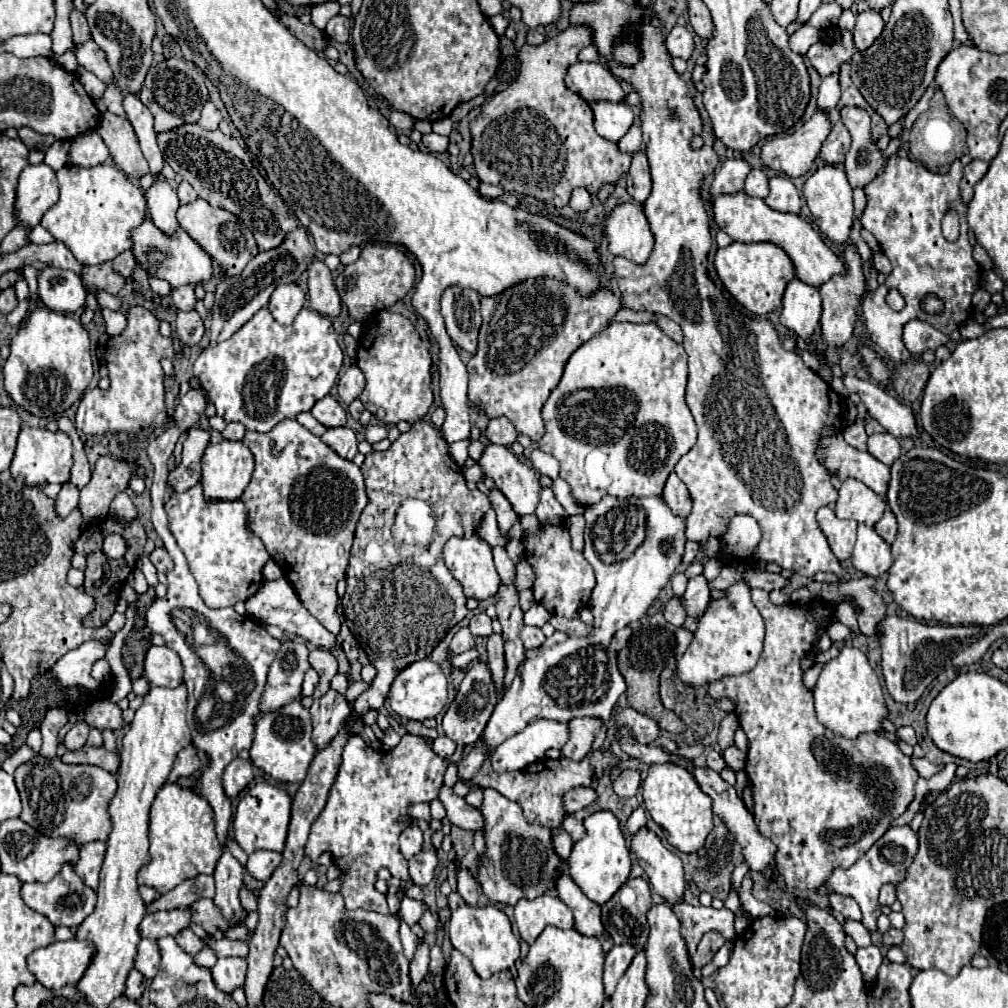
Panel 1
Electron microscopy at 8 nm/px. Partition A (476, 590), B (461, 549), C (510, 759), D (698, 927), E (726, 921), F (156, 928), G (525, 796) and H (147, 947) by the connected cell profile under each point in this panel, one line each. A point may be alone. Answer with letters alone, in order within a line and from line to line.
A B
C
D E
F
G
H

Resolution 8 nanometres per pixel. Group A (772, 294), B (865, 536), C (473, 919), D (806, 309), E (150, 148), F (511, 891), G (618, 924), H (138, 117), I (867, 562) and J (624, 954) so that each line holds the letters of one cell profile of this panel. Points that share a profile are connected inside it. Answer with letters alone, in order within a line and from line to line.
A
B I
C
D
E H
F
G
J

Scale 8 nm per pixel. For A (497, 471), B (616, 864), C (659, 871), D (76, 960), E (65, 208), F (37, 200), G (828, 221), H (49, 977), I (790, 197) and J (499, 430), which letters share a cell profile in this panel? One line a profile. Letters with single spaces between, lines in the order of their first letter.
A
B
C
D H
E
F
G
I
J

